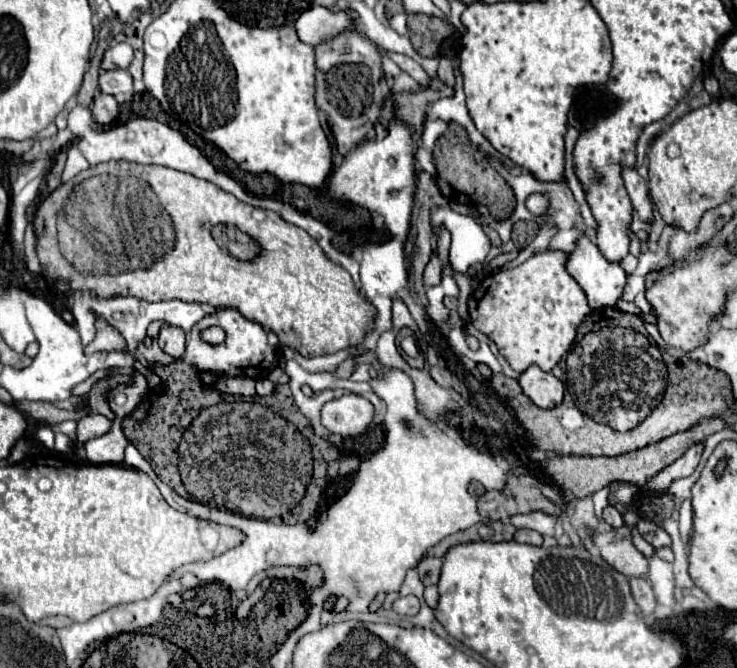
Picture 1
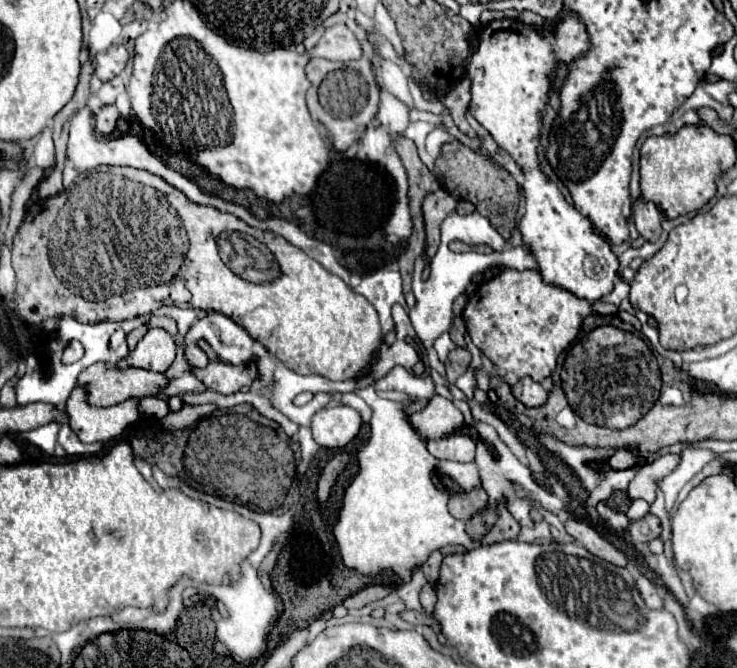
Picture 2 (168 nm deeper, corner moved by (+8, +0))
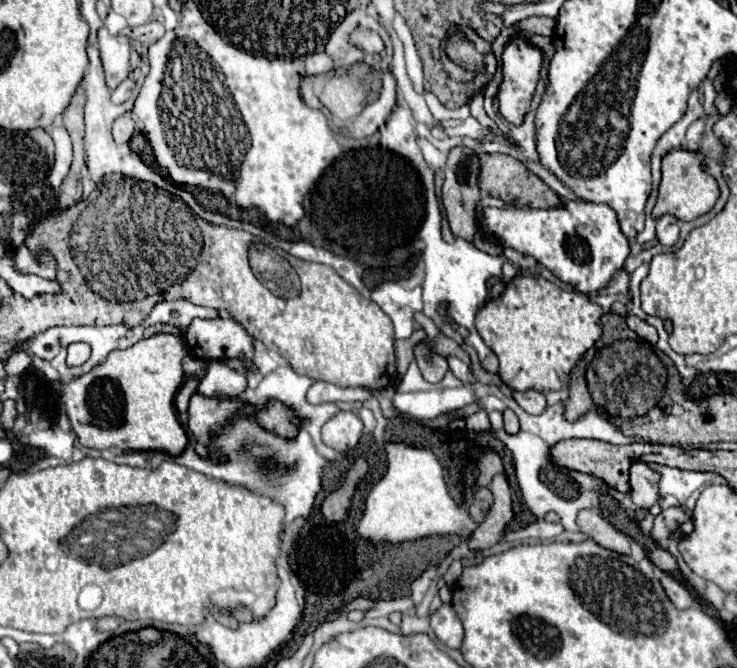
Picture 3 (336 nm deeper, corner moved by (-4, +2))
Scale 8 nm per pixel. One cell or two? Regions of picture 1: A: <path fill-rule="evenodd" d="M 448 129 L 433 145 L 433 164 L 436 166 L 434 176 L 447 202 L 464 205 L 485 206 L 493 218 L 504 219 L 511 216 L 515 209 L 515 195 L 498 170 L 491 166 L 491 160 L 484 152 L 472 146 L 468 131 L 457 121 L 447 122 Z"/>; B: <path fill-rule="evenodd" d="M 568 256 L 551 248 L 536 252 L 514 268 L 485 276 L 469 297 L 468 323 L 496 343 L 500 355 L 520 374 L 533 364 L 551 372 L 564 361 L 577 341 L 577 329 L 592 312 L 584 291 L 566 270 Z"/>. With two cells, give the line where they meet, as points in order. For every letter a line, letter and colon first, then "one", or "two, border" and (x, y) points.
A: one
B: one

